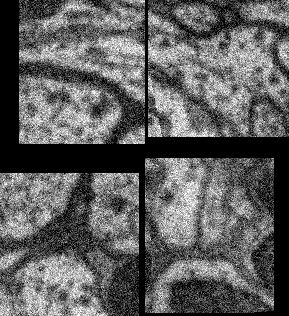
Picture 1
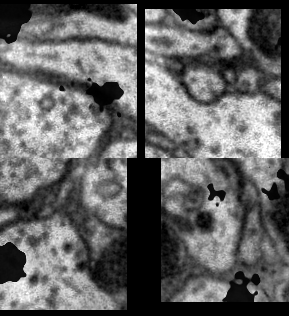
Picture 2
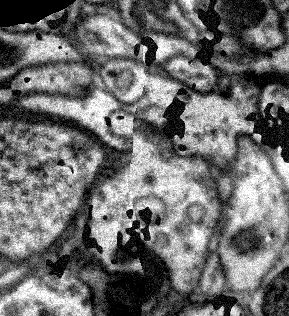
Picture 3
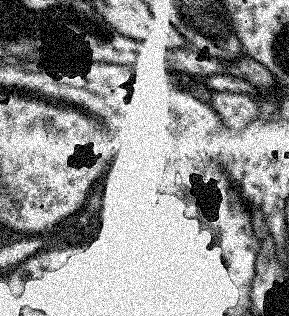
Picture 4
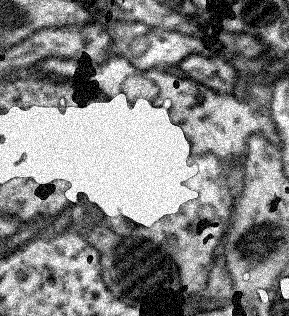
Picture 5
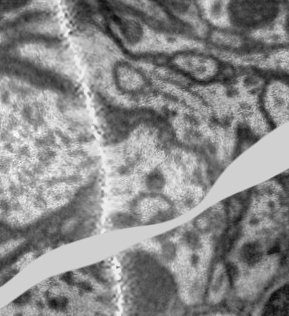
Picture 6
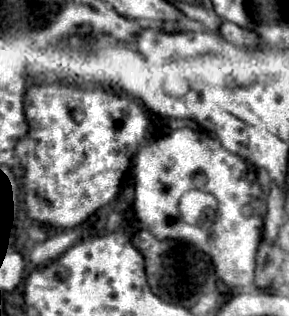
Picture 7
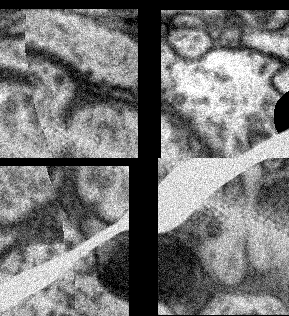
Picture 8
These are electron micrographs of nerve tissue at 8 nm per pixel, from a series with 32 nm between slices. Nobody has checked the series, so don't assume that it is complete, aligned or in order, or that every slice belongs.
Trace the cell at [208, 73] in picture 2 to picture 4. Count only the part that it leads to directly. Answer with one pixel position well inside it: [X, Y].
[238, 111]

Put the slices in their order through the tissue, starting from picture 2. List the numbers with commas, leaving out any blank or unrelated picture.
2, 8, 4, 1, 7, 6, 3, 5

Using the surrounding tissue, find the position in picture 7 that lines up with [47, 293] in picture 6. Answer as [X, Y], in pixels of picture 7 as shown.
[87, 269]

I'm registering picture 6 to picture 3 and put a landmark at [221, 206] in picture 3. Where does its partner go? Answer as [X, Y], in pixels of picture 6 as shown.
[229, 219]

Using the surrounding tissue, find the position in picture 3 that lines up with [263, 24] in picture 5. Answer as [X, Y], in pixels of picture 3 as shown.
[246, 23]

